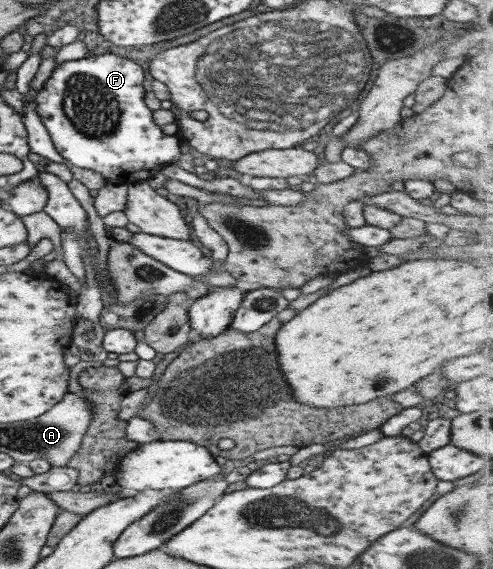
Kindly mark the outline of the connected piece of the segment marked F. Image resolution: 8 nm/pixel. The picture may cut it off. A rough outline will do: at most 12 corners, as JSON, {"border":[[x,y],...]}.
{"border":[[113,53],[57,64],[35,109],[66,163],[131,186],[177,160]]}

